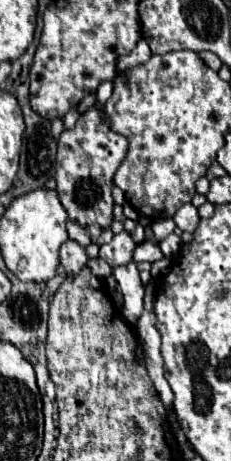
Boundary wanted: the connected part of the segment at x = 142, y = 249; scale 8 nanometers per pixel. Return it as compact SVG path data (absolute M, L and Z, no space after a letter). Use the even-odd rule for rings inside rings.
M144 242L142 246L136 246L134 262L142 262L142 260L148 260L148 262L160 260L160 250L156 248L156 244L148 244L148 242Z

